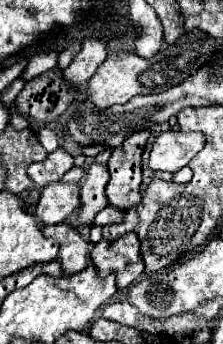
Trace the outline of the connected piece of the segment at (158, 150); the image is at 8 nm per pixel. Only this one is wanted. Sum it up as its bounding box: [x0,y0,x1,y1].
[150,132,204,172]

